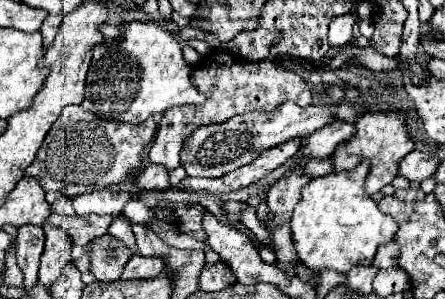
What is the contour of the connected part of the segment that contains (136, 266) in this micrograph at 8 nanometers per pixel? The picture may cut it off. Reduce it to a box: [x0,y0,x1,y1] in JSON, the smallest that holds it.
[121,255,165,281]

